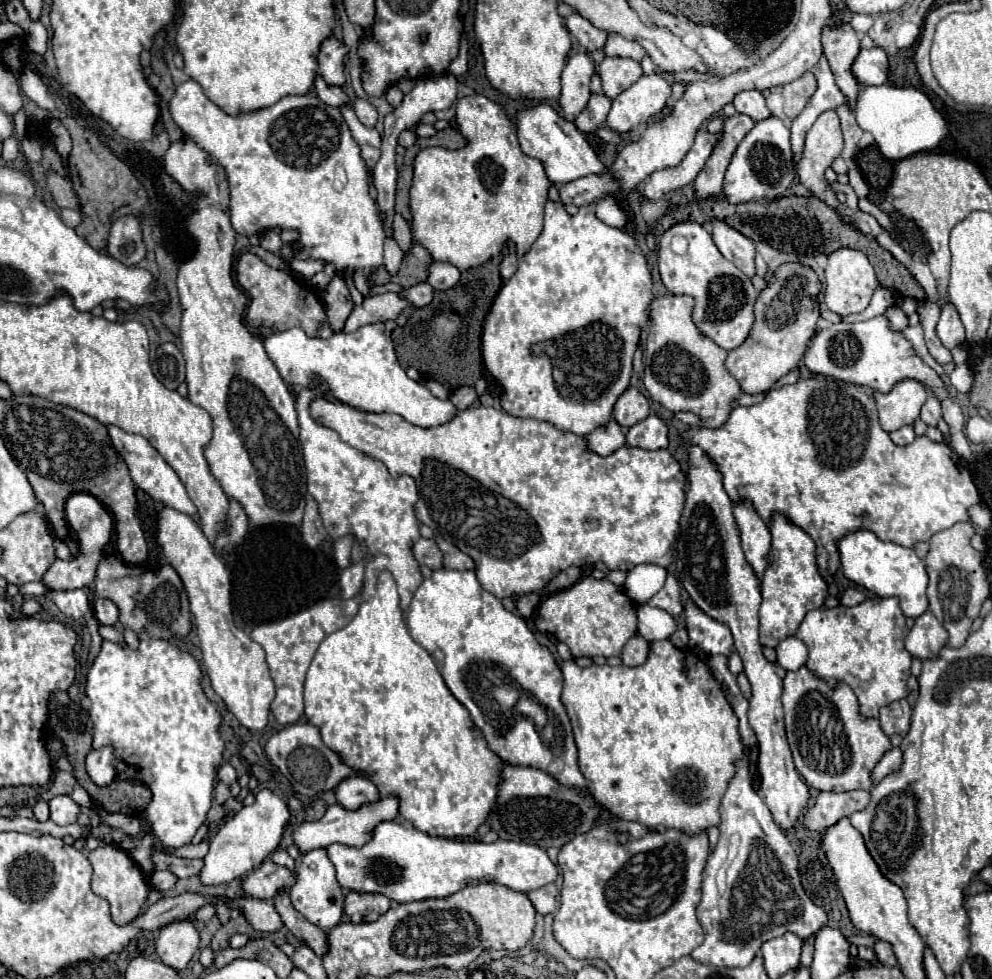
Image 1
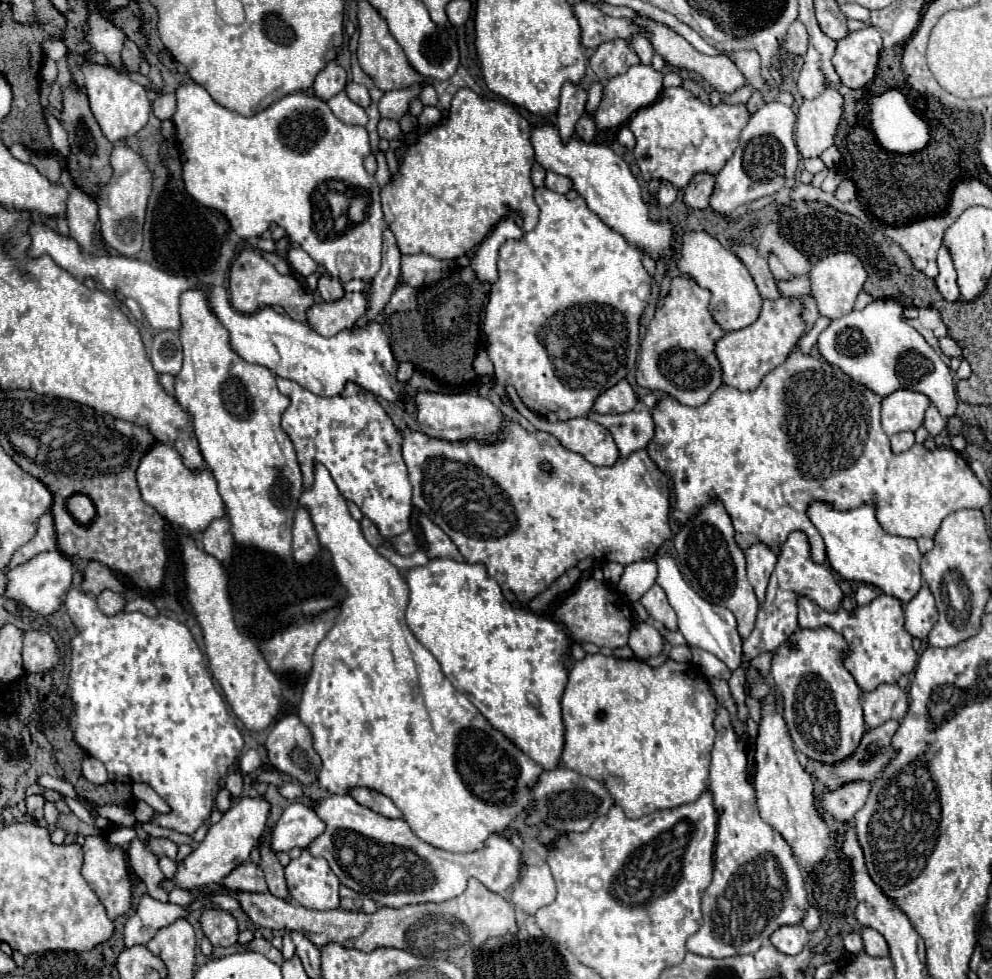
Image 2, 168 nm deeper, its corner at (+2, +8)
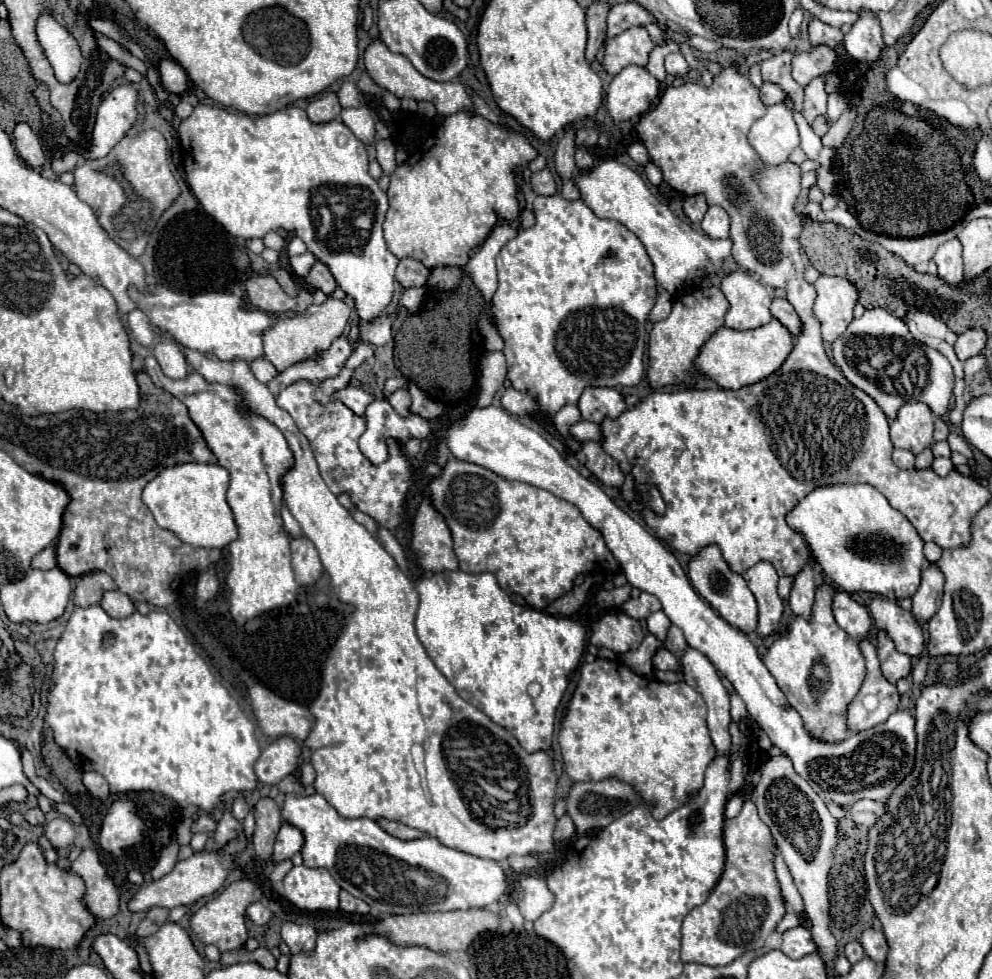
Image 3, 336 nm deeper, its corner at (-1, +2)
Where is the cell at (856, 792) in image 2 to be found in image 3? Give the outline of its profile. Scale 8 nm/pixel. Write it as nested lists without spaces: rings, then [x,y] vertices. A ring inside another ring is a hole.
[[[858,800],[854,804],[850,804],[850,818],[854,820],[854,824],[858,826],[866,826],[870,828],[878,816],[882,816],[886,812],[886,806],[882,802],[874,802],[874,800]]]

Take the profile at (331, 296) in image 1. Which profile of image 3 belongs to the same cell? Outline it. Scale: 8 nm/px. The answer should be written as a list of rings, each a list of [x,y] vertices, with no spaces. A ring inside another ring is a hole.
[[[316,262],[310,270],[310,274],[306,276],[306,282],[318,290],[322,290],[326,296],[332,296],[332,292],[336,290],[336,280],[334,276],[330,274],[330,270],[322,264],[322,262]]]

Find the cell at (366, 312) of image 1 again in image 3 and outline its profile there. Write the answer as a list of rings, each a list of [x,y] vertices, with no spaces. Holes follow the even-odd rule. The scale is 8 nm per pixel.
[[[328,298],[324,304],[316,306],[312,304],[304,314],[296,314],[294,318],[278,318],[274,328],[270,328],[270,332],[266,332],[264,336],[264,356],[266,360],[270,360],[278,372],[286,370],[288,366],[330,348],[330,344],[344,334],[348,322],[350,322],[350,314],[352,308],[344,302],[344,300],[336,300],[336,298]]]

